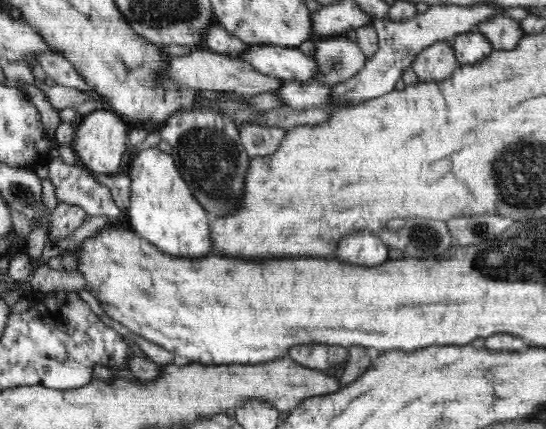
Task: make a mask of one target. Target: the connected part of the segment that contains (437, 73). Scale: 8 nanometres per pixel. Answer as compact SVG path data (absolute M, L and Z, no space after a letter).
M437 41L425 47L411 63L420 82L440 82L457 69L457 57L450 41Z

